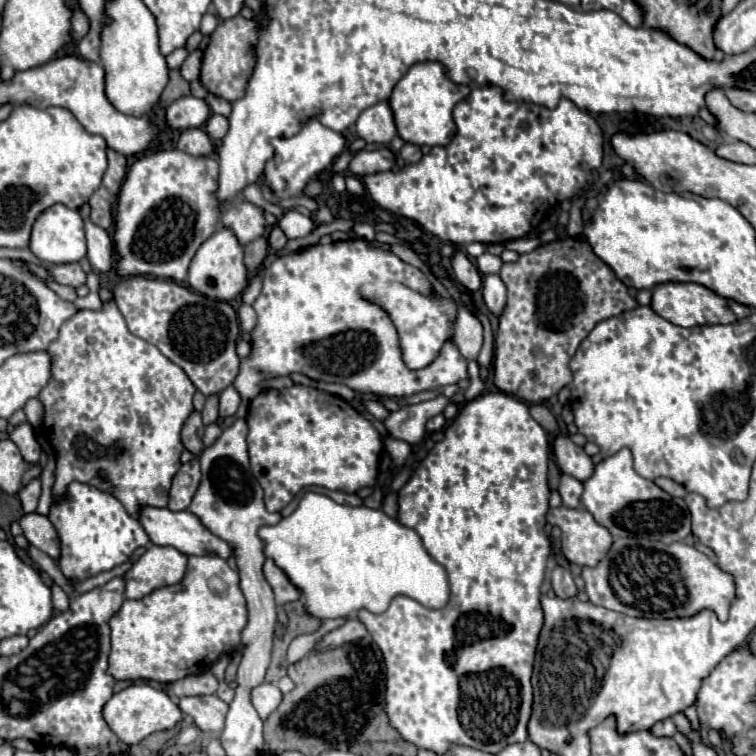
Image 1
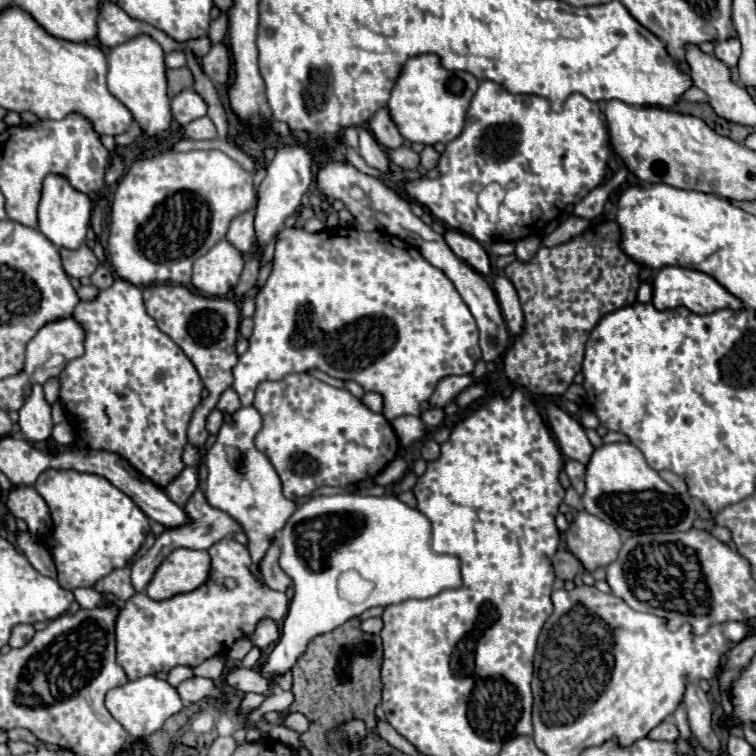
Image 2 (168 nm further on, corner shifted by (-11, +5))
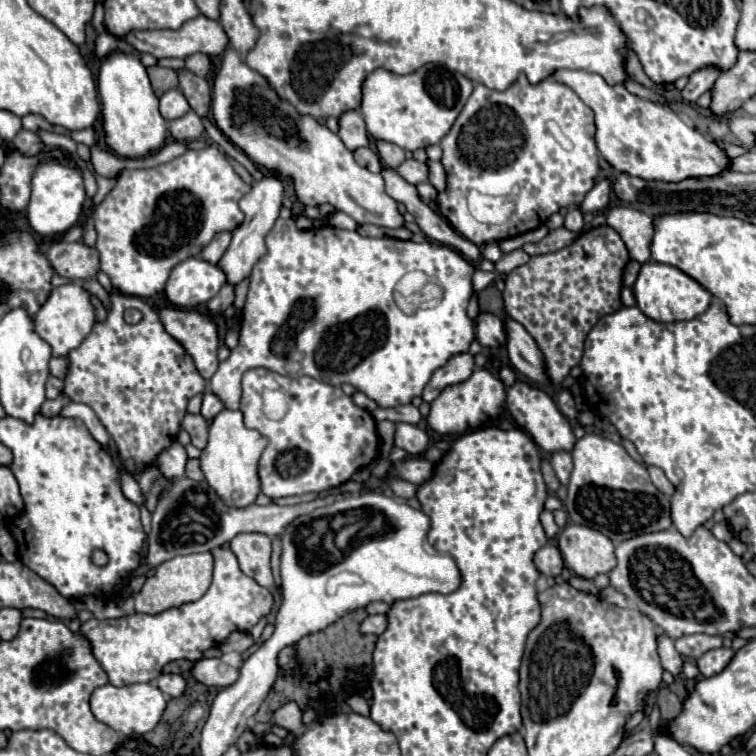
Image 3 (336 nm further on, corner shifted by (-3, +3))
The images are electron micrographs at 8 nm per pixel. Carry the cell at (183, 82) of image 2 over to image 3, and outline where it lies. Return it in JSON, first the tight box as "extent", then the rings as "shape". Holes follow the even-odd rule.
{"extent":[148,67,178,97],"shape":[[[148,67],[148,77],[152,83],[152,89],[158,97],[162,97],[166,91],[178,87],[178,73],[174,69],[164,69],[164,67]]]}

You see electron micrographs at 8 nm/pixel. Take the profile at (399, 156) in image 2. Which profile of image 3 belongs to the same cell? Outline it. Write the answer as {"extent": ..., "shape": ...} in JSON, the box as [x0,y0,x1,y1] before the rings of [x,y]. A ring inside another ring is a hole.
{"extent":[396,159,428,185],"shape":[[[406,159],[402,165],[396,167],[396,173],[398,173],[400,177],[404,177],[408,183],[416,185],[416,183],[426,181],[426,173],[428,173],[428,171],[426,171],[424,163],[420,163],[420,161],[416,161],[416,159]]]}

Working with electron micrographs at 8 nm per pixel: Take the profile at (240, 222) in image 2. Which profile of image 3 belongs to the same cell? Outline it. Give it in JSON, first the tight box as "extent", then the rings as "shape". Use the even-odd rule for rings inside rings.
{"extent":[200,231,232,263],"shape":[[[222,231],[222,233],[214,235],[212,243],[208,247],[204,247],[204,251],[200,253],[200,257],[208,259],[210,263],[218,263],[222,259],[222,255],[226,253],[230,241],[232,241],[232,233],[228,233],[228,231]]]}

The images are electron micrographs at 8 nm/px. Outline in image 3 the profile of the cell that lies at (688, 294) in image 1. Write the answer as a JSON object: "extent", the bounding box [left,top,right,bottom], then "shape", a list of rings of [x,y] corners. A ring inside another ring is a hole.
{"extent":[634,261,714,323],"shape":[[[648,261],[642,265],[636,285],[634,285],[634,295],[636,295],[636,305],[640,307],[640,311],[644,311],[644,315],[648,315],[650,319],[656,319],[662,323],[694,319],[696,315],[704,313],[714,301],[712,293],[706,291],[696,279],[688,277],[684,271],[672,265],[664,265],[656,261]]]}

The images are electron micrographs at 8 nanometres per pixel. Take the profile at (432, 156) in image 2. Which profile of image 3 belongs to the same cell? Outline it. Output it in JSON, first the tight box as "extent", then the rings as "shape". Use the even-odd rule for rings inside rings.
{"extent":[426,161,446,191],"shape":[[[426,161],[426,167],[428,167],[428,181],[438,189],[442,191],[446,187],[446,179],[444,179],[444,167],[440,161]]]}

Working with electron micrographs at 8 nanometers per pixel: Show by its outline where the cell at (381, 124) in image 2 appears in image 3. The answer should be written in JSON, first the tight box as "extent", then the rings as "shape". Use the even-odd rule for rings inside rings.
{"extent":[376,141,406,169],"shape":[[[376,141],[376,151],[378,151],[382,163],[388,165],[390,169],[398,167],[406,159],[404,149],[400,149],[400,147],[396,147],[396,145],[388,143],[388,141]]]}

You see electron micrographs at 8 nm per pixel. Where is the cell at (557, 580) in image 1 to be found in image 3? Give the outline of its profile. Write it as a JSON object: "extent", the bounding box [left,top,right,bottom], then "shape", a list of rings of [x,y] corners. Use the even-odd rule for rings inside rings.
{"extent":[534,545,564,577],"shape":[[[544,545],[534,555],[534,563],[536,563],[538,571],[546,577],[558,577],[564,569],[564,559],[562,559],[558,547],[554,547],[554,545]]]}

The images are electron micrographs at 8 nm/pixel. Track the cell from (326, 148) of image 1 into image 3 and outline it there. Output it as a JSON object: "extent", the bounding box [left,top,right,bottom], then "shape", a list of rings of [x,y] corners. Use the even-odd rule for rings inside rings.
{"extent":[218,173,284,285],"shape":[[[268,173],[264,175],[260,181],[256,181],[250,189],[250,193],[246,193],[240,201],[240,209],[244,211],[246,219],[242,221],[240,227],[236,227],[232,231],[232,243],[228,247],[228,251],[224,253],[224,257],[220,259],[218,267],[224,267],[224,273],[228,275],[228,283],[238,285],[244,277],[250,275],[252,267],[256,265],[256,261],[264,255],[266,245],[264,245],[264,237],[268,235],[268,231],[274,227],[280,209],[282,209],[282,199],[284,199],[284,185],[278,179],[278,175]]]}

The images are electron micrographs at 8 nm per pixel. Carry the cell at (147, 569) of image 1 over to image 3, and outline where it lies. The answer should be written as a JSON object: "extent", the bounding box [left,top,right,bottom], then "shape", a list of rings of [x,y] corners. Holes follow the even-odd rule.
{"extent":[134,553,214,615],"shape":[[[192,553],[192,555],[182,555],[182,557],[174,557],[170,561],[164,561],[160,567],[154,569],[154,573],[150,573],[146,577],[142,589],[134,597],[136,611],[154,615],[154,613],[166,611],[170,607],[178,607],[182,603],[200,599],[204,595],[204,591],[210,587],[212,565],[214,565],[214,559],[210,553]]]}

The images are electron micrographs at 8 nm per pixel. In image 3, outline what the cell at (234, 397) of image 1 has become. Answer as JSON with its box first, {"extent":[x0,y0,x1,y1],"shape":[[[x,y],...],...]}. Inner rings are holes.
{"extent":[202,393,224,421],"shape":[[[204,393],[204,403],[202,403],[202,415],[206,421],[212,421],[220,411],[224,409],[224,403],[220,401],[220,397],[216,397],[214,393]]]}

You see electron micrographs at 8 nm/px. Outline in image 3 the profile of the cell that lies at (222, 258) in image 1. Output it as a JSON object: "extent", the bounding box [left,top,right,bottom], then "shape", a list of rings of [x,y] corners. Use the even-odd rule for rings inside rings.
{"extent":[166,257,226,309],"shape":[[[200,257],[186,259],[172,269],[166,283],[166,297],[172,305],[192,309],[208,303],[226,283],[226,273]]]}

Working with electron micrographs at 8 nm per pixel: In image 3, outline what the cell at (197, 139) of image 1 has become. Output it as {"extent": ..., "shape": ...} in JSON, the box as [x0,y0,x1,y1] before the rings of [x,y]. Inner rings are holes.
{"extent":[168,111,204,141],"shape":[[[188,111],[184,117],[174,119],[168,125],[170,125],[170,133],[176,141],[194,141],[204,135],[202,119],[194,111]]]}

